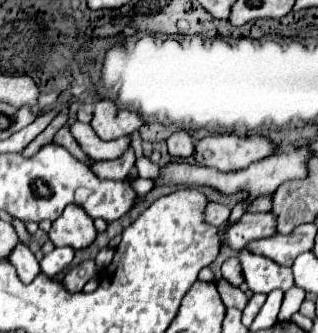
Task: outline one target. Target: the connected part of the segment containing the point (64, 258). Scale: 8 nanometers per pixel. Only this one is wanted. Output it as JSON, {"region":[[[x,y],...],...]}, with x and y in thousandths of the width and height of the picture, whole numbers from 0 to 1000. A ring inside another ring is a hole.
{"region":[[[179,742],[167,760],[142,766],[142,778],[129,784],[129,808],[142,826],[173,832],[179,820],[192,820],[198,808],[211,808],[223,796],[230,772],[236,772],[230,742]]]}

